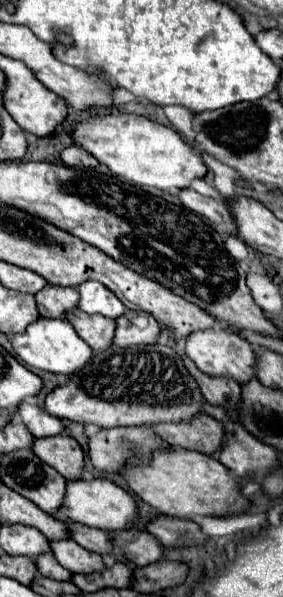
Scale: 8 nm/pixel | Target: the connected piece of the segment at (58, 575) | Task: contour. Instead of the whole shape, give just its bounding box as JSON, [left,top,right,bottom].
[35,554,71,580]

